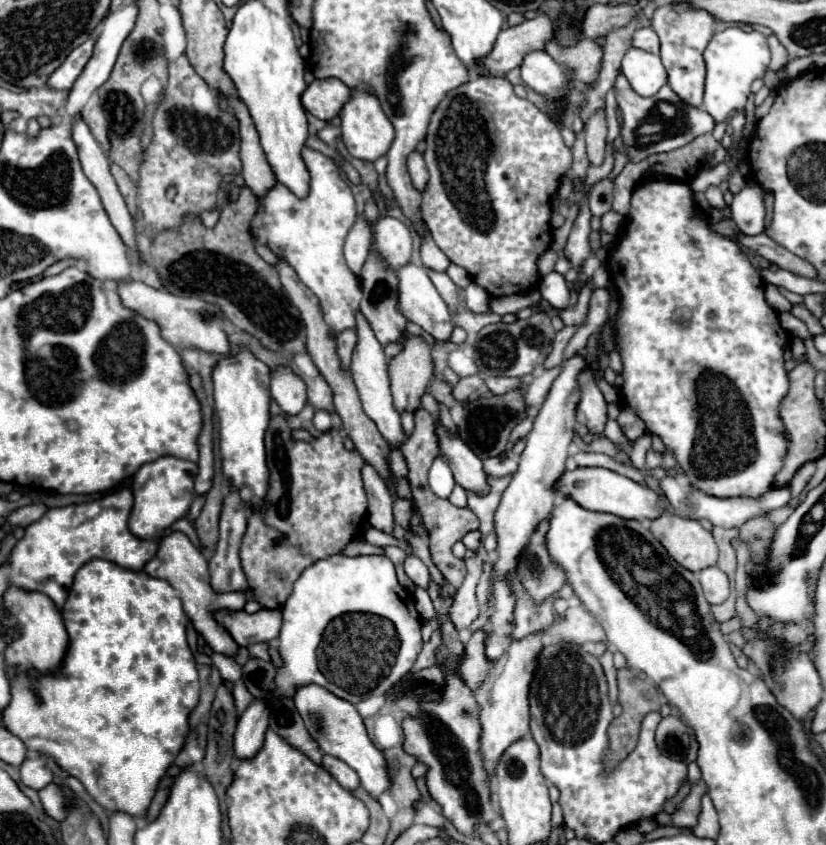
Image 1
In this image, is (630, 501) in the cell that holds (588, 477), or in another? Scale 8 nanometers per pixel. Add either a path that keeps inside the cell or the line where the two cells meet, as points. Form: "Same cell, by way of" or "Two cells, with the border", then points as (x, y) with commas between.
Same cell, by way of (610, 484)

